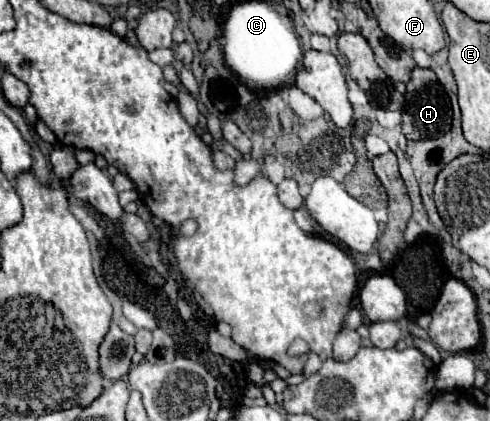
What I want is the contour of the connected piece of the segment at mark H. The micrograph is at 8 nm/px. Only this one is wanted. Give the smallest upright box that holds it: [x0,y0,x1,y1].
[402,67,452,139]

